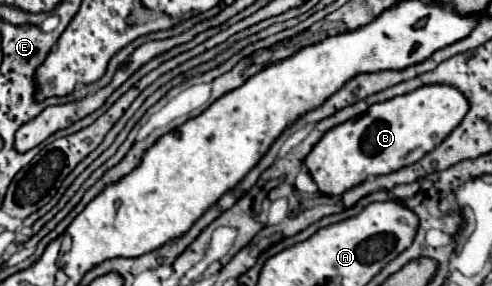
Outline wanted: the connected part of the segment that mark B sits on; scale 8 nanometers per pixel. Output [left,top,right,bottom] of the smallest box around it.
[306,86,468,196]

